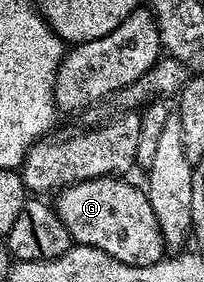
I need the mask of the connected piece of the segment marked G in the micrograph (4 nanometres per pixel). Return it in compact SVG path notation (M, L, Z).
M103 176L65 186L56 194L58 215L77 245L100 248L100 252L108 252L108 256L116 256L116 260L124 260L124 264L156 264L164 257L156 212L152 212L152 204L148 204L145 189L138 187L137 190L126 180L122 176Z

